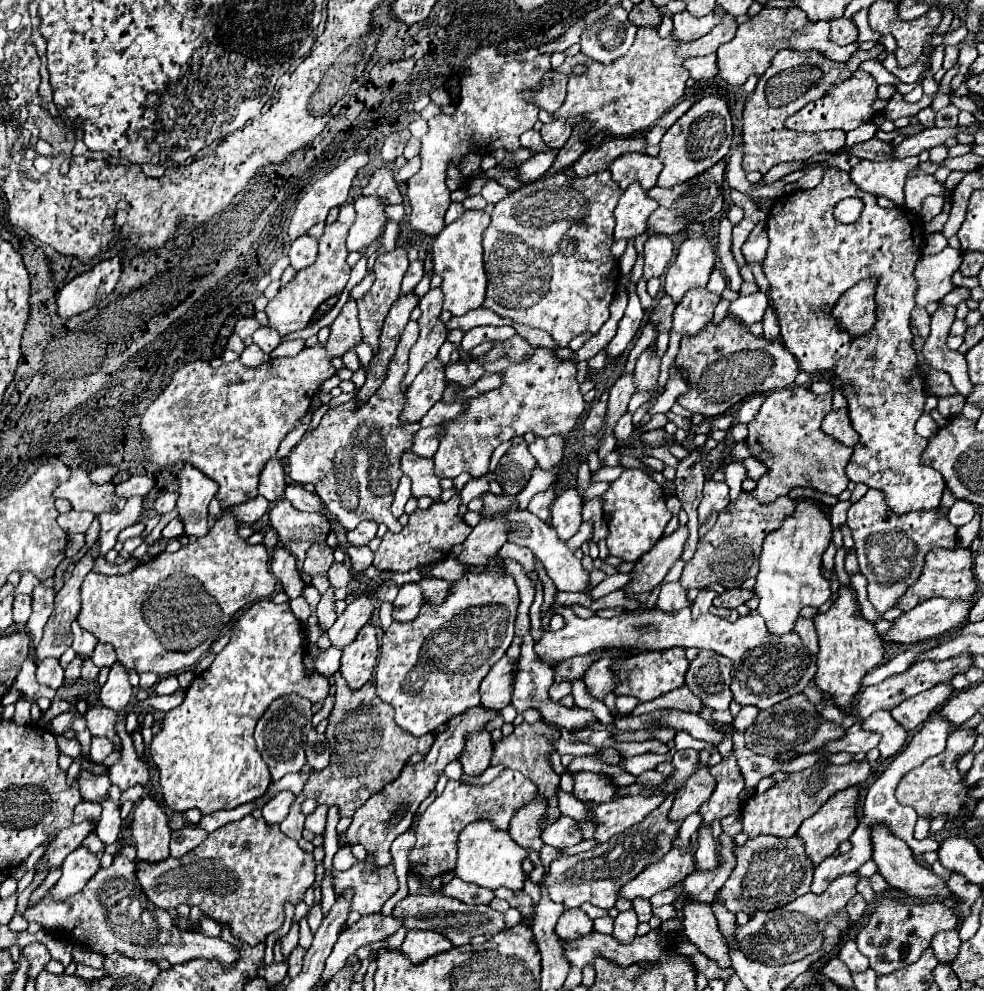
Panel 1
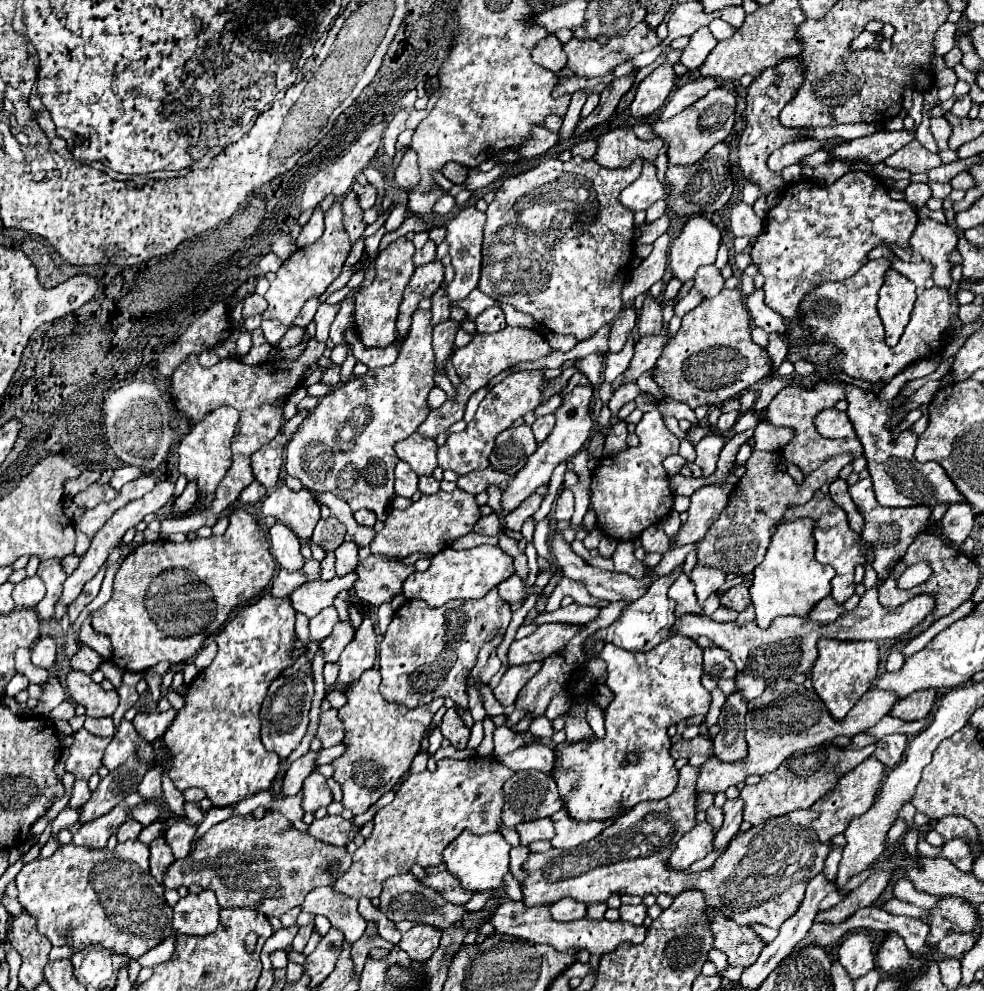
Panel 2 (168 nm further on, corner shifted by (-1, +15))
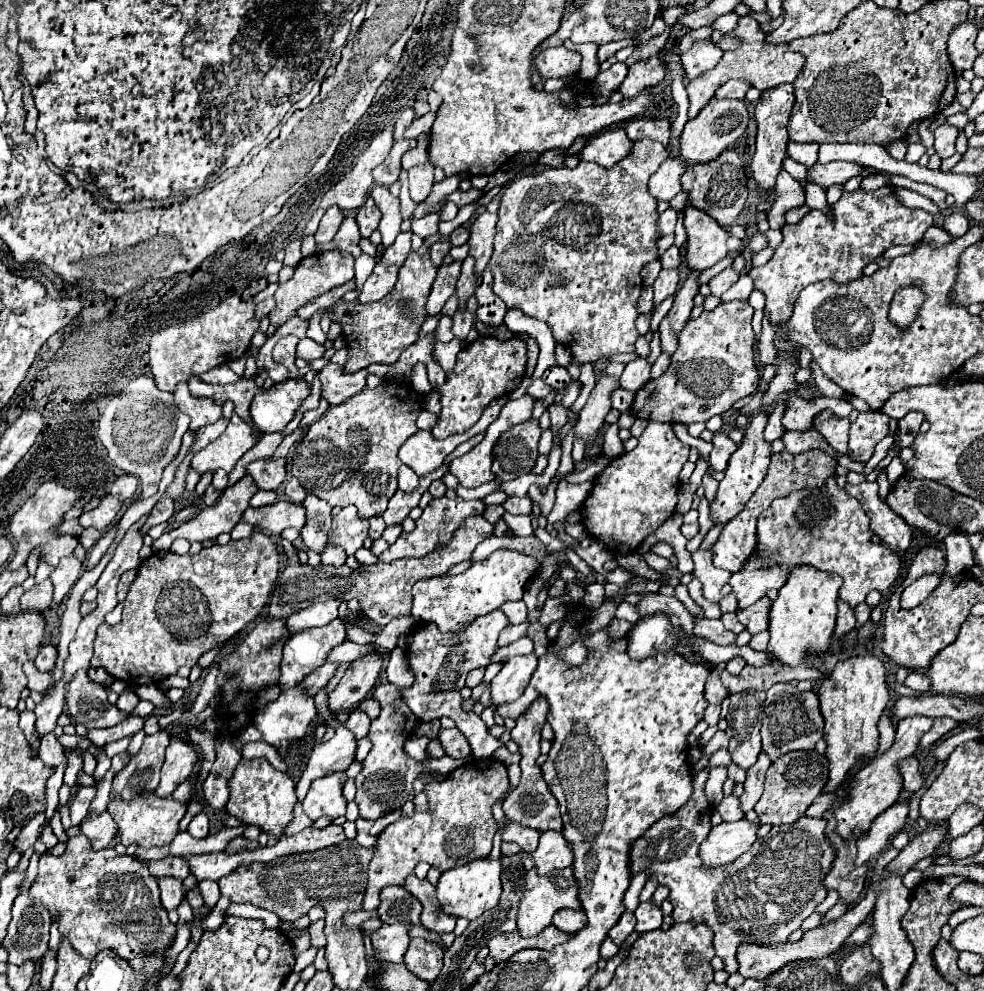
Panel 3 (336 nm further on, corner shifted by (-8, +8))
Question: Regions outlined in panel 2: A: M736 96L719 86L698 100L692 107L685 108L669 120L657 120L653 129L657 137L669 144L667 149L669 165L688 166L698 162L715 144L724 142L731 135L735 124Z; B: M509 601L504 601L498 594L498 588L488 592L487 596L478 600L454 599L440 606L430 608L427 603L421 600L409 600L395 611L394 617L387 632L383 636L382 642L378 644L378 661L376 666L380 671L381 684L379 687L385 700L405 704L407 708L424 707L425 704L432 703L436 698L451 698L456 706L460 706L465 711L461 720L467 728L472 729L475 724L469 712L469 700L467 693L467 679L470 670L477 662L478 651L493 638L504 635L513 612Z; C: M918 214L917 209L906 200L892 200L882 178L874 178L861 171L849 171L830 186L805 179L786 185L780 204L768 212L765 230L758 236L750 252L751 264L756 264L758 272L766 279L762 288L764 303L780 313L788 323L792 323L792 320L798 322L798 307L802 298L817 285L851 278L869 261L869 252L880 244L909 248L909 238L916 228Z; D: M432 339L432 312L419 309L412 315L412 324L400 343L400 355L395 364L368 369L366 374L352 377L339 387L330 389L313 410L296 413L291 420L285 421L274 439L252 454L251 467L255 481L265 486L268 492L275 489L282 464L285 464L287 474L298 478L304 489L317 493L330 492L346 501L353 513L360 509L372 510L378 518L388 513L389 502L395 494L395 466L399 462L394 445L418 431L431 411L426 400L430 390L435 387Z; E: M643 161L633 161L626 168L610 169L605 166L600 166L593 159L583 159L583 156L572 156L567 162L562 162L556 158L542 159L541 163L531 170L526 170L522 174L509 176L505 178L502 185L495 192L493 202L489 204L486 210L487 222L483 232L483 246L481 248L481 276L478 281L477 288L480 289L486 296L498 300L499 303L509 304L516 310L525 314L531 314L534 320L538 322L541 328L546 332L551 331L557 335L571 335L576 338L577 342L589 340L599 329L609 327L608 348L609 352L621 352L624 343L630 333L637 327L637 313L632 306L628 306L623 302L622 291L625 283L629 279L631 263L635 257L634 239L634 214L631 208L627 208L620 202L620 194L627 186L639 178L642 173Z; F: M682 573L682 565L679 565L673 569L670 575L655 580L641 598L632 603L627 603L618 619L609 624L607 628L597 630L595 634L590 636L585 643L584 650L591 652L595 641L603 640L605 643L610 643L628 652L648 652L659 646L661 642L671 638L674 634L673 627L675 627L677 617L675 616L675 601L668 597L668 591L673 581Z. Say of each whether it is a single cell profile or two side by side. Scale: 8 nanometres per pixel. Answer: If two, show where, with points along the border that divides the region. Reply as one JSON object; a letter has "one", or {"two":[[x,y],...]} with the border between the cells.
{"A":"one","B":"one","C":"one","D":{"two":[[309,411],[284,447],[284,463]]},"E":"one","F":"one"}

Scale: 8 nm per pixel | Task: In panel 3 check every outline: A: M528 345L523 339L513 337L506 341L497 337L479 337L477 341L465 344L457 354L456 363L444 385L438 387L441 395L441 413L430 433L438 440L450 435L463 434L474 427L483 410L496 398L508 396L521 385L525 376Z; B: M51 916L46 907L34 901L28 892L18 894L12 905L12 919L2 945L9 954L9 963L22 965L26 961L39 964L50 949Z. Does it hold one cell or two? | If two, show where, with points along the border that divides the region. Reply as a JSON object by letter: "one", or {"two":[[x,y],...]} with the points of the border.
{"A":"one","B":"one"}

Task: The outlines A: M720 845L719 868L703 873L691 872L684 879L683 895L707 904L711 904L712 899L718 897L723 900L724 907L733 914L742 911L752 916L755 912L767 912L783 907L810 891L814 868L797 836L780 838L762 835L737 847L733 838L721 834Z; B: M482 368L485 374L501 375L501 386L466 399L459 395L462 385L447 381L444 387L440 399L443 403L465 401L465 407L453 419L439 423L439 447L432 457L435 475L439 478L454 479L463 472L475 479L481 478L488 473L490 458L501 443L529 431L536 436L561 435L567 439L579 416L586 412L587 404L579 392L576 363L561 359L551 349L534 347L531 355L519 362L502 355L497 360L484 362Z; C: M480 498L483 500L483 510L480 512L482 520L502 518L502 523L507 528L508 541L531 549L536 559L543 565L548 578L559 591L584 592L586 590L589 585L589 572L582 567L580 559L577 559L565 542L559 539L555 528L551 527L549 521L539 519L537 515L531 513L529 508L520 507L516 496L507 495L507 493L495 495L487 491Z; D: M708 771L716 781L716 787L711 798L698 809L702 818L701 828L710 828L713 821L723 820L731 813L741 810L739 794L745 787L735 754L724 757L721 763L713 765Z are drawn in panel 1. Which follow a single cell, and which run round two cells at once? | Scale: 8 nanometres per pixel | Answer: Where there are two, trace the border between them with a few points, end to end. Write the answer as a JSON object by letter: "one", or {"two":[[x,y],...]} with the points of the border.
{"A":{"two":[[736,846],[733,850],[735,865],[717,892],[717,896]]},"B":"one","C":"one","D":"one"}

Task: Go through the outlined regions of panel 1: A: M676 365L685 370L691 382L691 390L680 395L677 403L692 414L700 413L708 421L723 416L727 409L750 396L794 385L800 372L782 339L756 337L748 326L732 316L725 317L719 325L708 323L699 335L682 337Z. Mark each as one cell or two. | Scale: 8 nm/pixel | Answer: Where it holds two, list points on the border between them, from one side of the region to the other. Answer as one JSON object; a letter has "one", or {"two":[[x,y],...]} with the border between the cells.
{"A":"one"}

